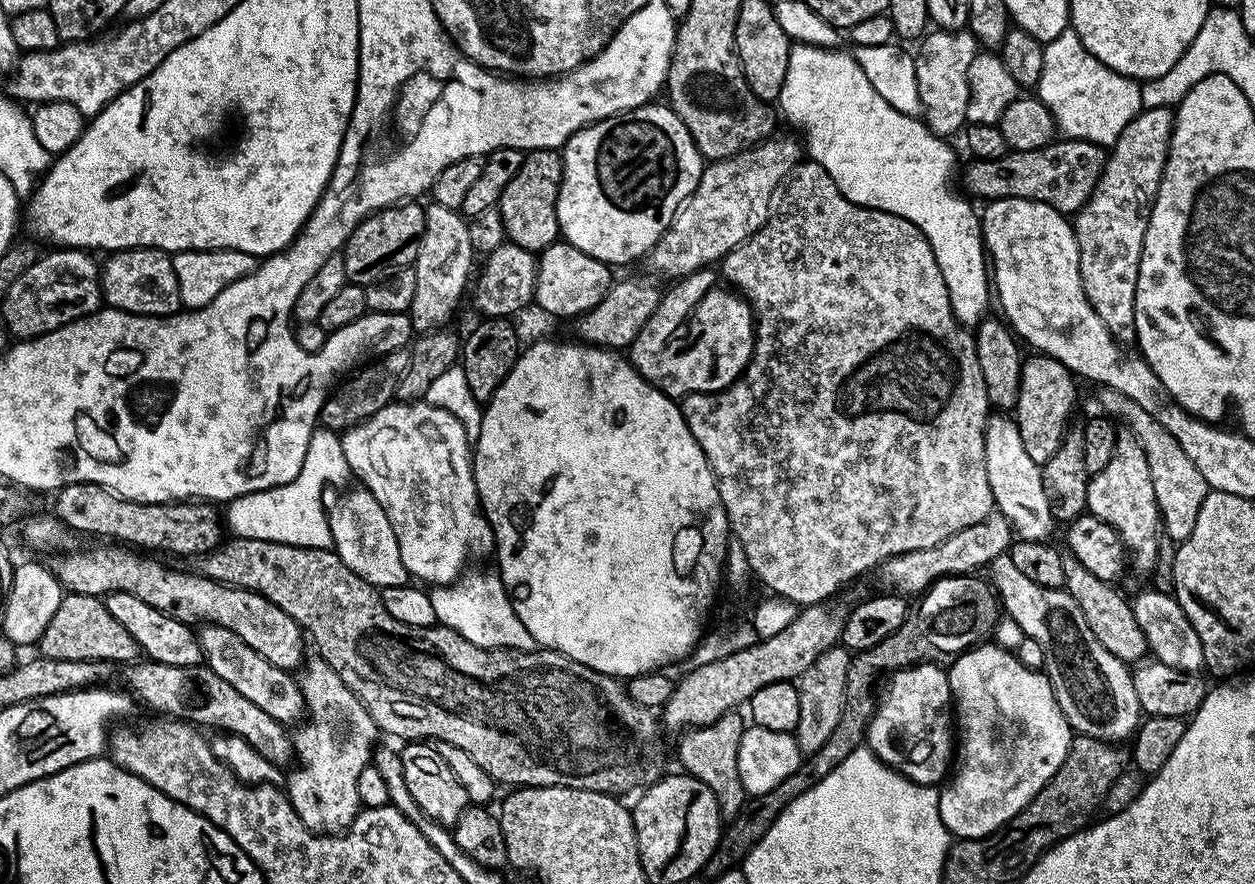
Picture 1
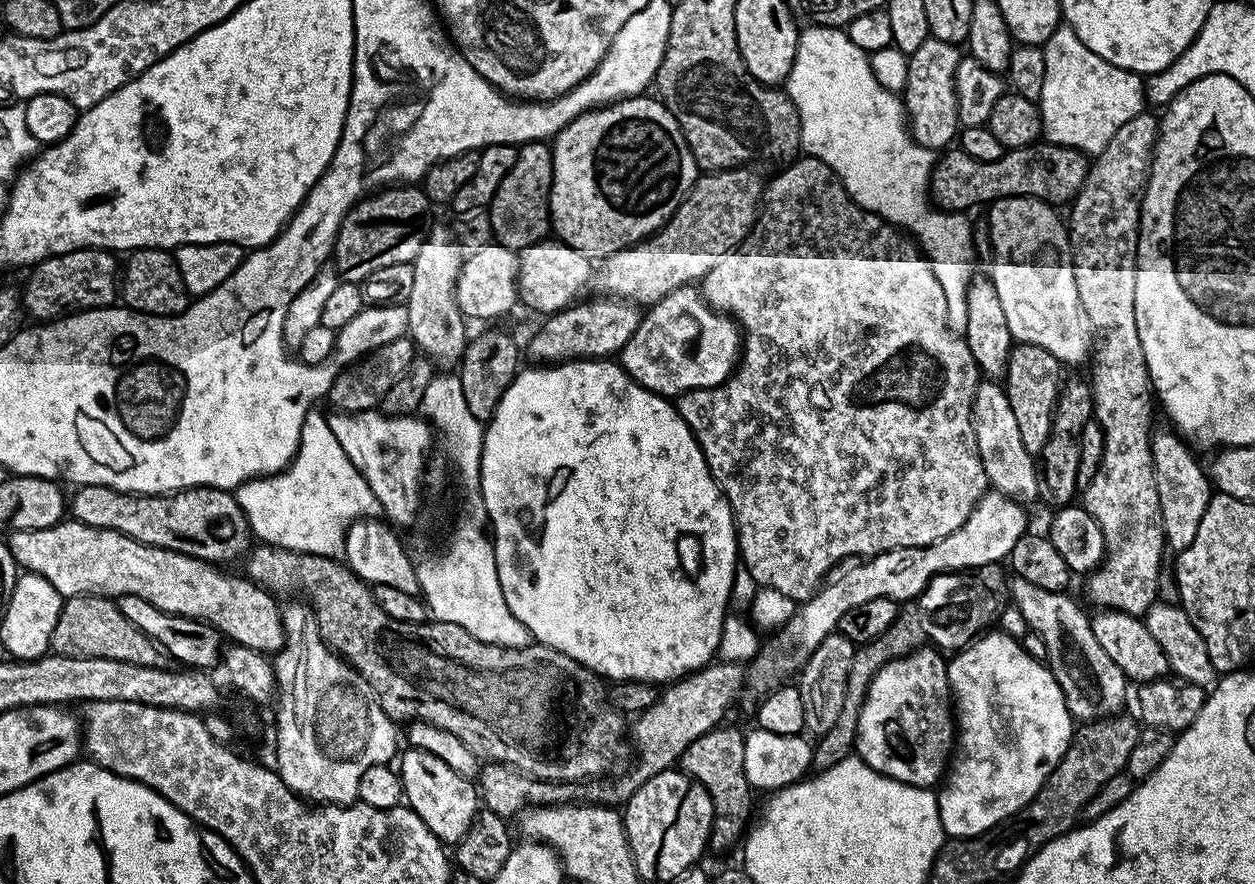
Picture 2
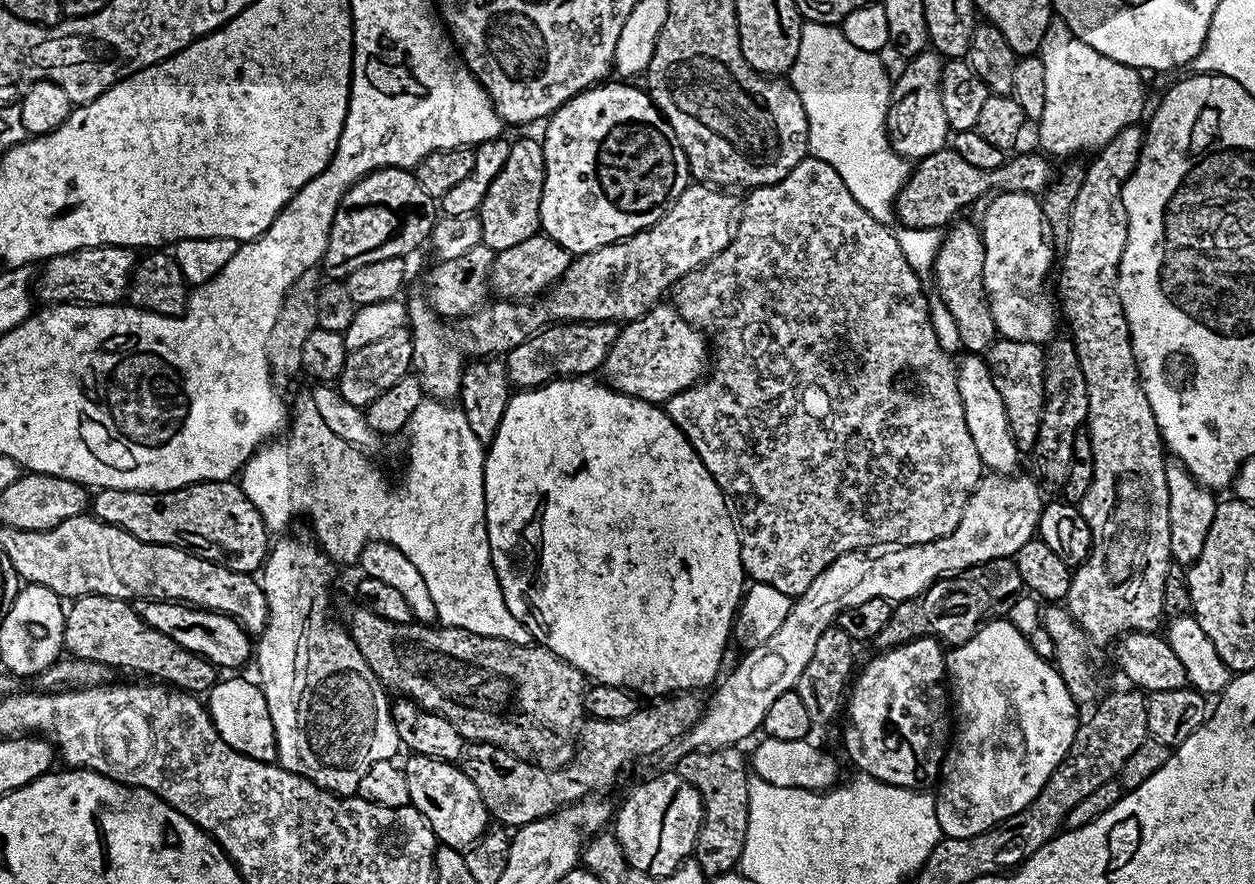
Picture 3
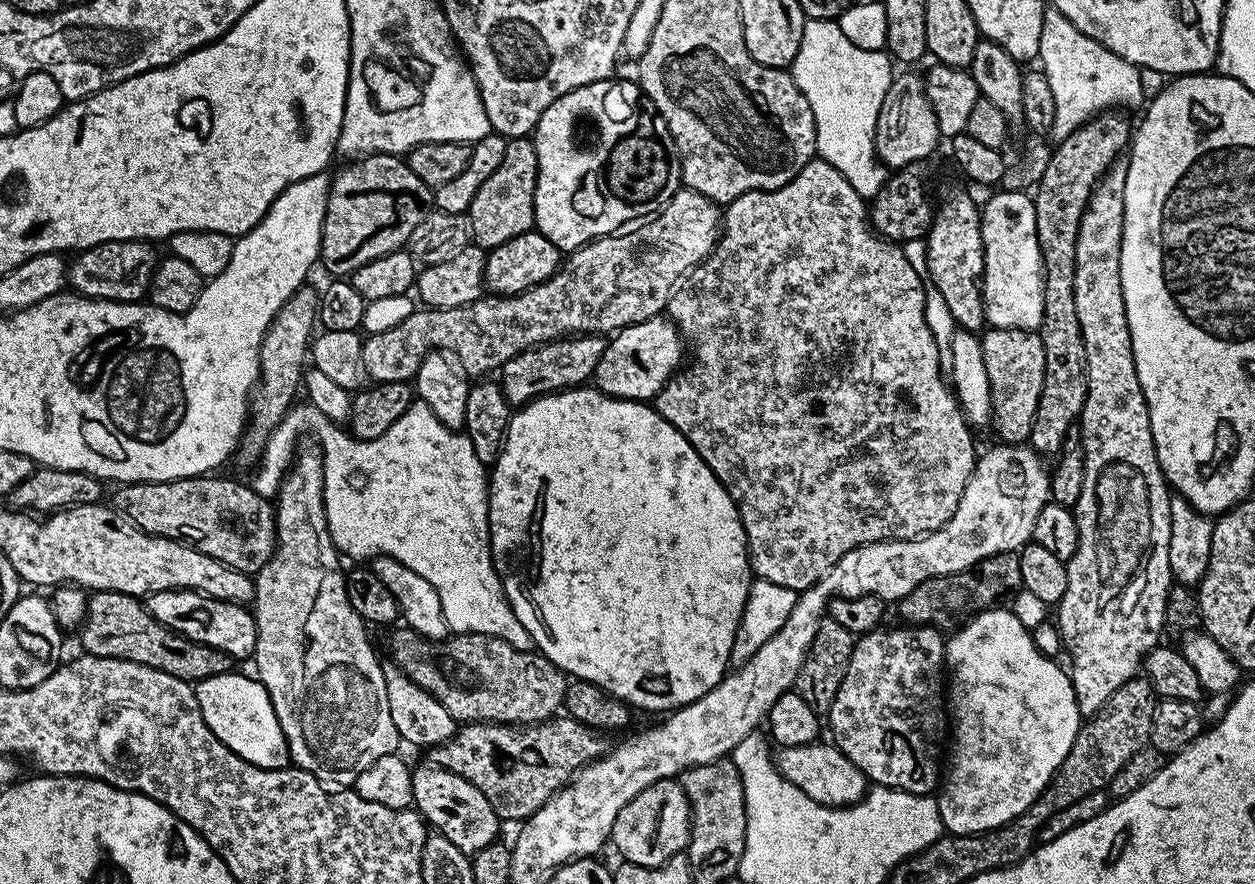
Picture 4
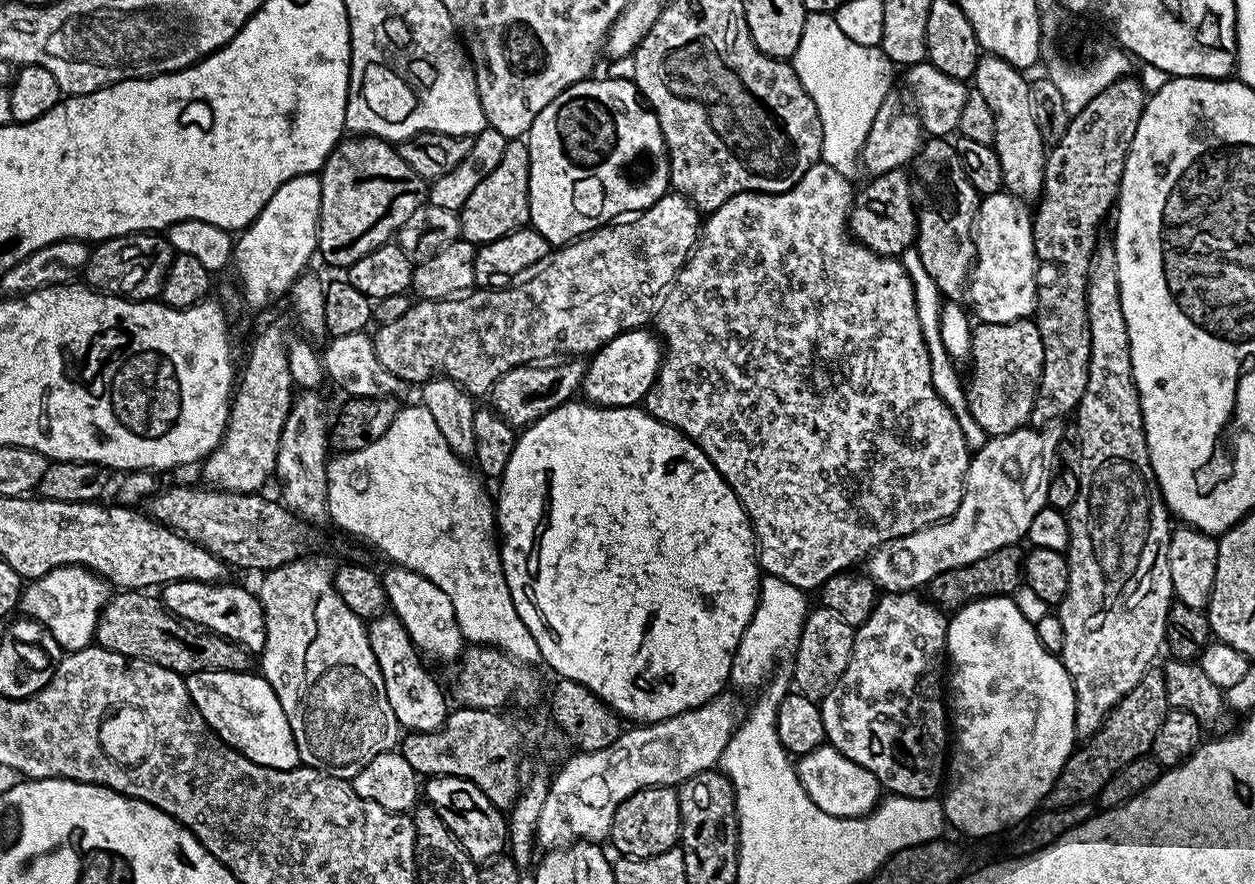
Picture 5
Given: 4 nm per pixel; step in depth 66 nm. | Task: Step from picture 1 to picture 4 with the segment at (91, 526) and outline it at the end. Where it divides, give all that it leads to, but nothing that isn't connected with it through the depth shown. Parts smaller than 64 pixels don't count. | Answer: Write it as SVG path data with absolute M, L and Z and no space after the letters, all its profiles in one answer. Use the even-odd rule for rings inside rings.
M205 474L157 484L121 484L115 489L117 492L113 494L112 500L110 499L110 504L127 520L134 522L134 526L152 536L182 542L202 554L210 554L210 558L218 558L218 562L239 572L258 573L276 551L276 517L273 501L269 497L258 495L255 487L248 485L247 488L236 480L227 480L220 475Z

